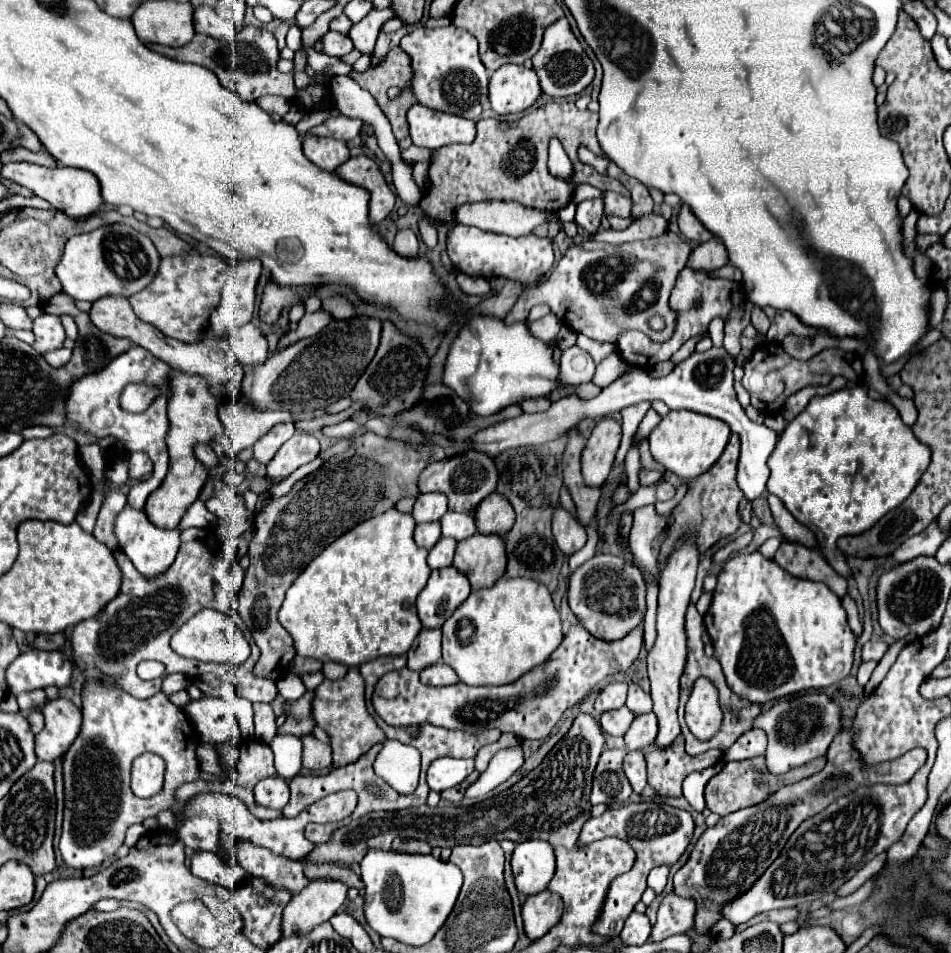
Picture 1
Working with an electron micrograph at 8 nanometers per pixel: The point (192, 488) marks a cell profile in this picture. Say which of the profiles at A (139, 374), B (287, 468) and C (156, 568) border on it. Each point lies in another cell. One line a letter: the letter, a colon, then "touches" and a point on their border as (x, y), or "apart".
A: touches (155, 488)
B: apart
C: touches (155, 524)

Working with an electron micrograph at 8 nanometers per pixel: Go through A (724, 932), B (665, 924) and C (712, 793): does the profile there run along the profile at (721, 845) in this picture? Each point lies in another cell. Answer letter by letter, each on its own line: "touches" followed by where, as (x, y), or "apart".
A: touches (713, 925)
B: touches (693, 901)
C: touches (777, 790)

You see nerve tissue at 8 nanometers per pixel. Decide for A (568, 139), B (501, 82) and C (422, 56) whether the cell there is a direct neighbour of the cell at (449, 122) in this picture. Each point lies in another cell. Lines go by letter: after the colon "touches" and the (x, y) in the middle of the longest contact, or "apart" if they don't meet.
A: touches (461, 143)
B: apart
C: touches (445, 111)

